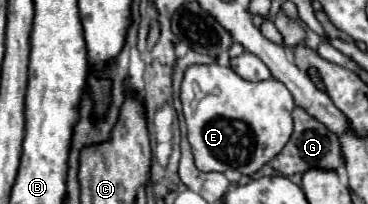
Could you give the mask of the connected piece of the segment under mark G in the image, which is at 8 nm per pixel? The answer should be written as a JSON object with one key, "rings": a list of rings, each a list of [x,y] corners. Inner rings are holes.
{"rings":[[[295,108],[293,110],[293,124],[295,124],[295,130],[291,134],[291,140],[285,144],[285,148],[271,160],[271,166],[285,174],[285,176],[291,176],[291,174],[301,174],[309,168],[325,168],[325,170],[337,170],[341,164],[343,164],[343,158],[341,158],[341,144],[337,140],[335,134],[331,134],[321,122],[317,122],[315,118],[311,118],[303,108]]]}

